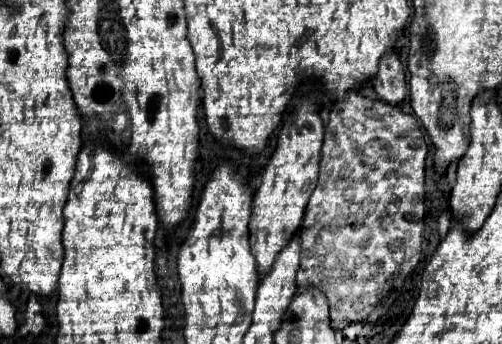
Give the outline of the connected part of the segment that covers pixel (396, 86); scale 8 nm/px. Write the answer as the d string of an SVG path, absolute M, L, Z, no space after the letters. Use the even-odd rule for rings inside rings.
M391 49L379 61L377 75L373 77L373 89L383 101L387 101L391 105L397 105L405 99L405 95L407 95L405 71L403 71L403 65L401 65L395 49Z

